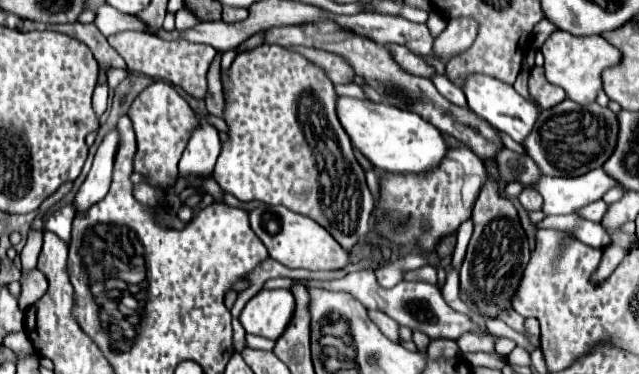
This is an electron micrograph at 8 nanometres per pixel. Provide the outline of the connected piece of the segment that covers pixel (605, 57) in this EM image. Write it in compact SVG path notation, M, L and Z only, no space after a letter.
M555 31L541 47L541 53L545 57L545 77L549 83L561 87L567 93L567 99L575 103L595 103L597 93L603 89L601 73L609 69L611 65L619 65L623 59L623 53L607 43L601 35L595 37L577 37L567 31Z

